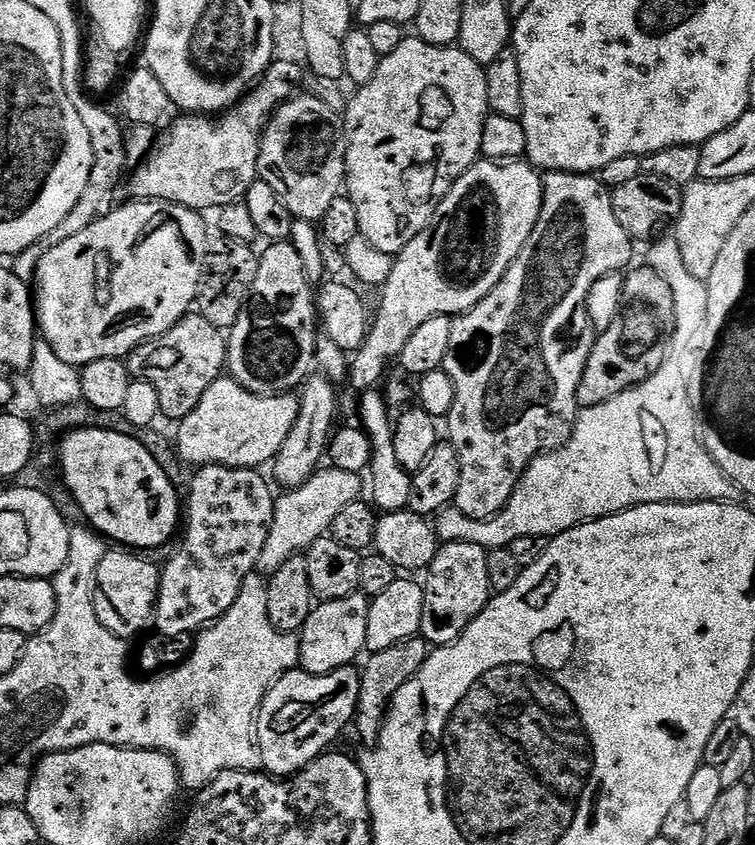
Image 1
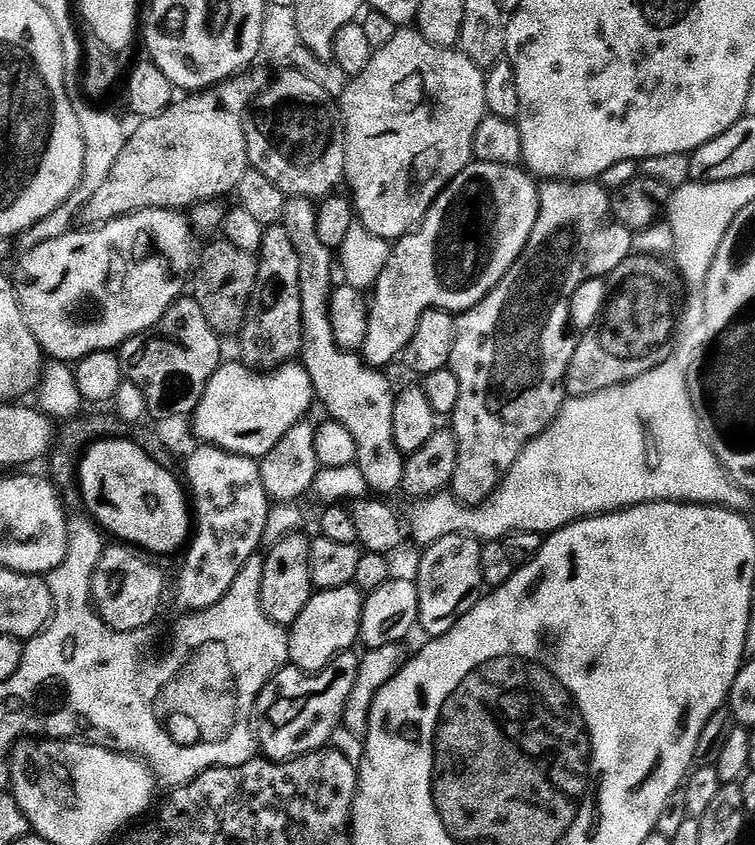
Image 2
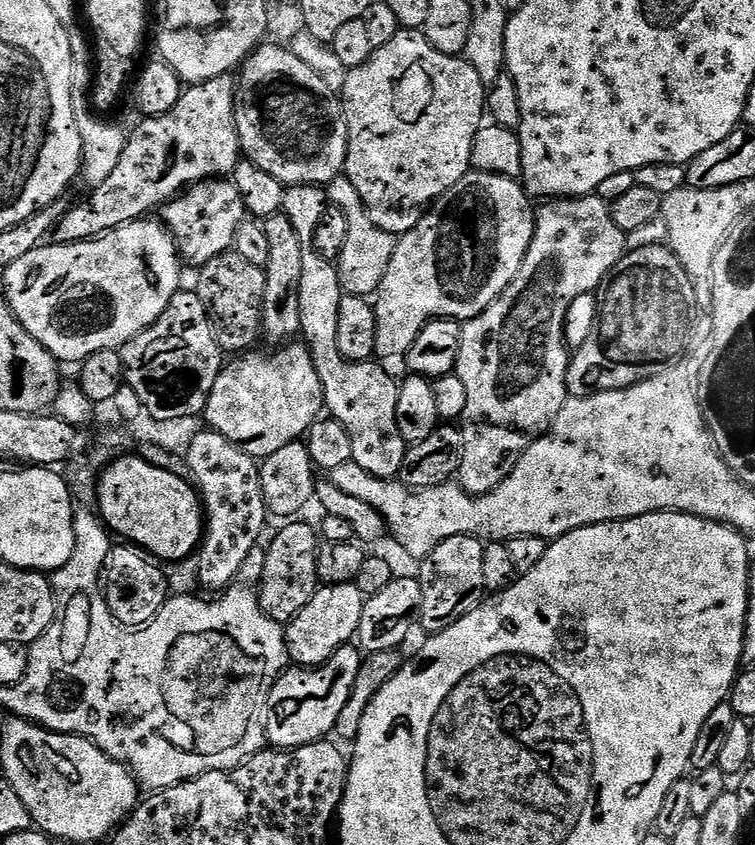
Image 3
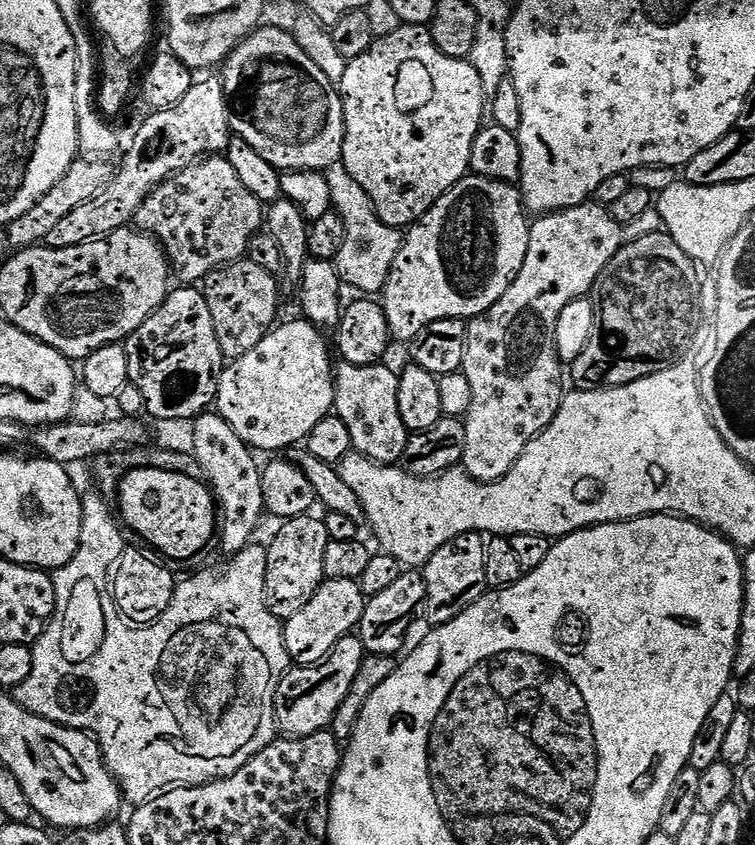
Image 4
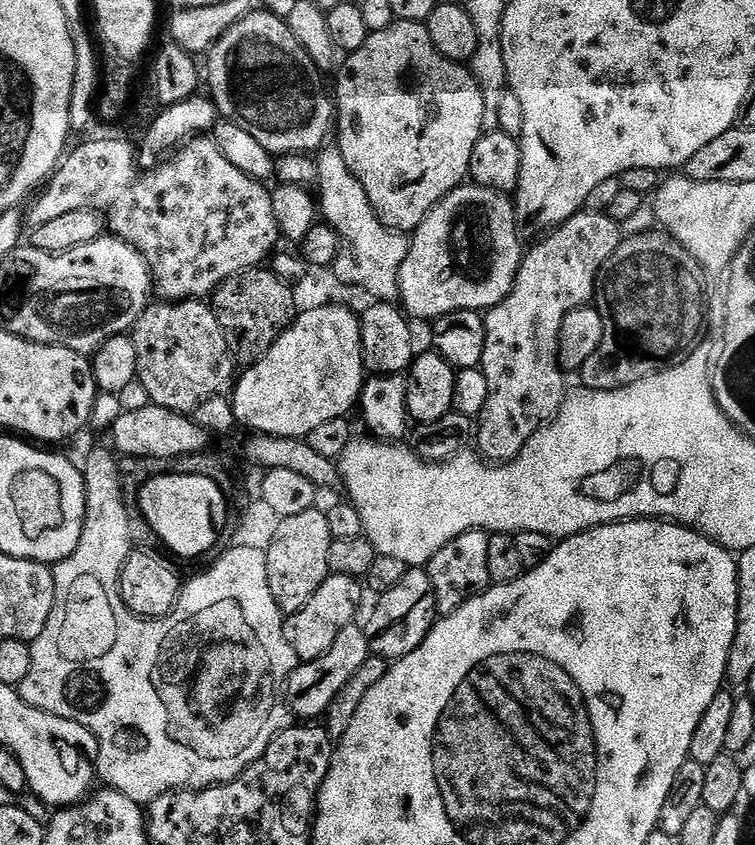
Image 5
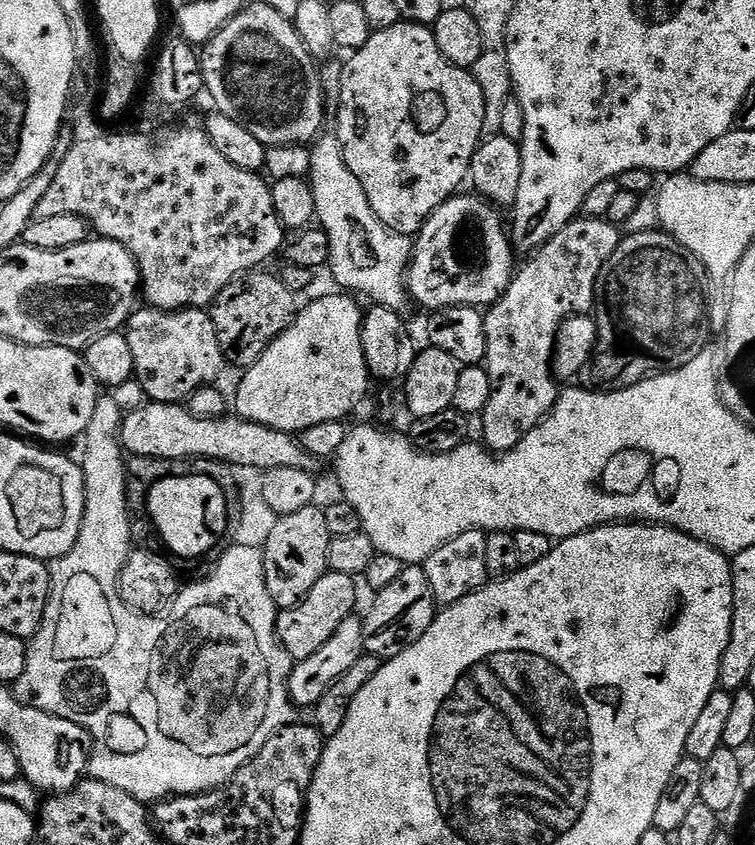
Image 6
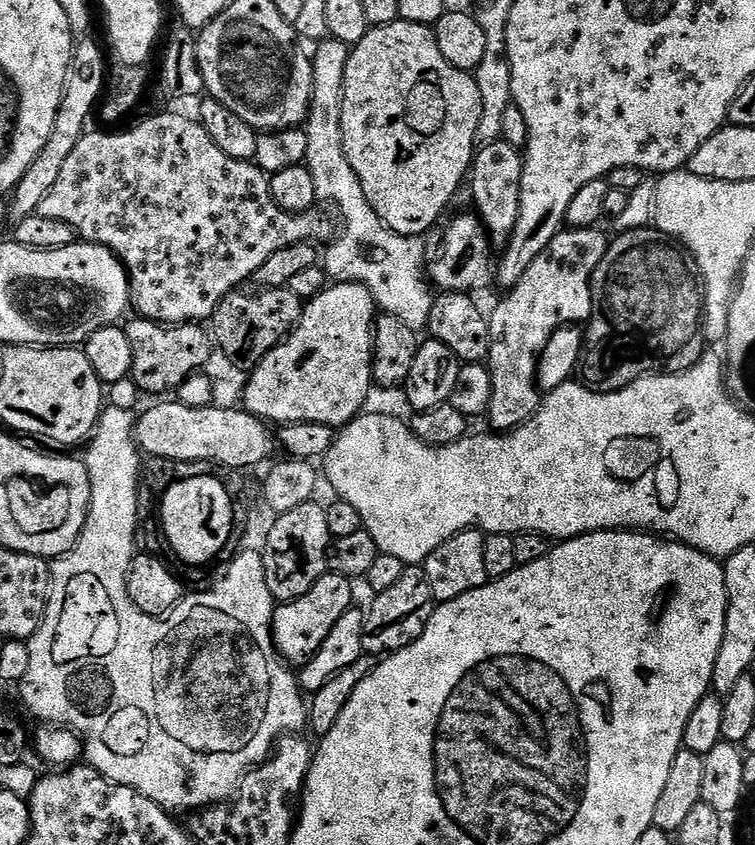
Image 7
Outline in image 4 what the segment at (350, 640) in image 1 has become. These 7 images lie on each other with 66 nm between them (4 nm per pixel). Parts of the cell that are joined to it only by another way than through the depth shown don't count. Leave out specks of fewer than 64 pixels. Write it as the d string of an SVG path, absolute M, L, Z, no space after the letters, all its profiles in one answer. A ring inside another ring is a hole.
M325 580L294 618L283 621L289 661L296 666L321 664L343 636L351 636L359 629L365 603L366 598L357 581Z

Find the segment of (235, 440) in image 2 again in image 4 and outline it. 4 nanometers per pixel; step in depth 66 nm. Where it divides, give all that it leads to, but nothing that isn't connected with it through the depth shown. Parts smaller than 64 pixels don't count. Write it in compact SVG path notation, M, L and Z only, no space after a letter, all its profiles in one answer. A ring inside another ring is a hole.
M308 320L281 323L242 358L231 361L220 374L215 411L253 450L280 454L301 442L333 411L336 402L334 356L328 353L325 333Z

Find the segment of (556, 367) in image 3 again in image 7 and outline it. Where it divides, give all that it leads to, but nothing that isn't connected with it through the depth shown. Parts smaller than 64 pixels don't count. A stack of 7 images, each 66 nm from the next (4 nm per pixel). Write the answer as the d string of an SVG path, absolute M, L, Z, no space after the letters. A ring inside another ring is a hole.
M599 227L594 228L568 228L558 233L530 262L526 274L515 286L507 289L504 301L490 312L488 329L490 330L490 350L486 367L492 379L492 397L490 406L486 413L486 420L493 424L495 431L500 434L507 434L520 424L525 424L527 420L540 408L542 399L542 389L536 383L536 371L540 355L546 350L546 342L559 328L583 325L592 317L592 275L602 262L610 243L610 236L600 232Z

